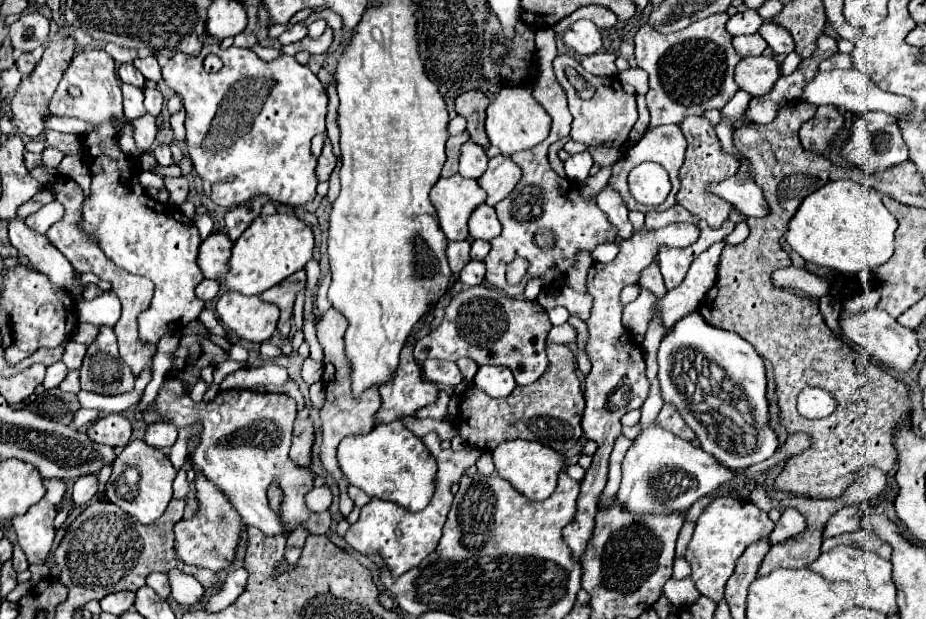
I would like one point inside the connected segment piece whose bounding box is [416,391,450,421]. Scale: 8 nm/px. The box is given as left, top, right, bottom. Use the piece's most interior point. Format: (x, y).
(437, 410)

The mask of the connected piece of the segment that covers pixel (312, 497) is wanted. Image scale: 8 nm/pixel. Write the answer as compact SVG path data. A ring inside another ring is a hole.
M314 487L308 495L306 495L306 507L310 507L310 511L326 511L332 503L332 493L330 489L324 487Z

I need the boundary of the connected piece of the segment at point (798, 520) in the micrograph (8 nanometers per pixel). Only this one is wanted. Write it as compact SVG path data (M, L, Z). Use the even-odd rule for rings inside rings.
M786 509L780 517L780 521L776 523L774 531L770 533L770 541L772 543L782 543L790 537L800 535L806 529L806 517L798 511L798 509Z

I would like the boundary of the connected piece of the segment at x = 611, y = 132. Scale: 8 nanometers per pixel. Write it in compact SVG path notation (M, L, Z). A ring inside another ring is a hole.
M558 55L554 59L554 73L558 83L566 89L568 93L568 109L574 117L572 121L572 131L570 131L570 139L584 143L584 145L608 145L608 147L622 147L628 139L628 133L632 129L632 125L638 119L638 111L636 111L636 99L632 95L628 95L620 81L614 77L596 77L588 71L584 71L584 67L572 57L572 55ZM566 67L574 67L586 81L590 81L596 87L596 93L590 101L584 101L578 97L578 93L574 91L574 87L570 85L570 81L564 75Z

